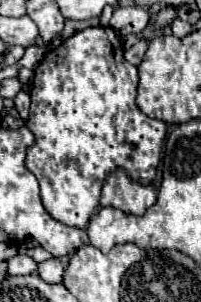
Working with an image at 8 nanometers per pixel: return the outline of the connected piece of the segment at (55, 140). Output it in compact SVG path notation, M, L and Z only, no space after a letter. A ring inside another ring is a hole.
M90 26L72 34L58 48L48 50L36 66L34 80L30 84L30 120L26 120L26 126L30 126L36 140L26 152L26 166L40 182L44 208L58 222L86 228L90 216L98 210L104 178L118 166L134 180L154 180L168 128L162 120L148 118L140 112L136 106L136 86L138 68L124 58L122 40L110 26Z

